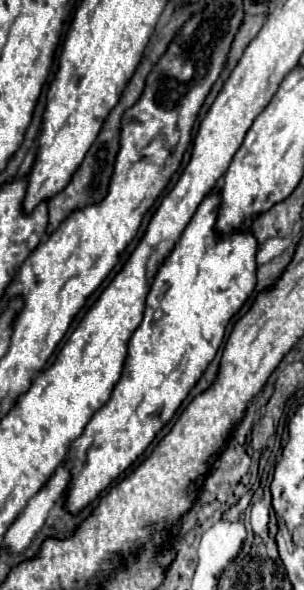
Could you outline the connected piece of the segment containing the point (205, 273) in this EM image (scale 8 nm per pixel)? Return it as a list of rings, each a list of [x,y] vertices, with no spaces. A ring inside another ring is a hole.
[[[219,194],[207,196],[199,204],[181,240],[175,244],[171,256],[155,274],[155,280],[147,294],[143,322],[129,338],[123,374],[113,388],[111,400],[93,414],[91,422],[85,426],[85,432],[71,444],[67,456],[69,482],[67,482],[65,510],[73,516],[81,514],[105,488],[109,488],[127,468],[131,468],[137,462],[137,458],[149,448],[149,444],[155,440],[161,428],[175,416],[181,402],[187,398],[191,388],[201,378],[203,370],[215,358],[223,342],[227,324],[241,310],[241,306],[247,302],[247,298],[255,288],[257,240],[253,238],[251,232],[233,232],[225,238],[219,238],[213,232],[217,210],[219,210]],[[159,308],[165,310],[165,318],[153,324],[151,316]]]

